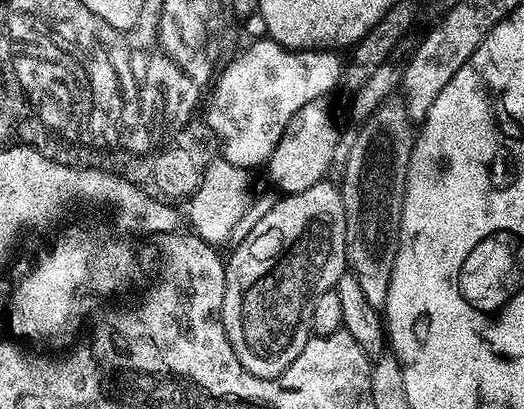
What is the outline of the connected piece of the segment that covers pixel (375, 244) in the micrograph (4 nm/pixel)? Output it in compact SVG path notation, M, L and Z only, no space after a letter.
M384 101L364 121L349 150L345 175L339 181L347 220L345 260L355 280L359 280L359 288L363 288L367 300L375 304L383 304L387 300L401 227L405 172L409 167L415 137L415 126L409 123L408 114L393 101Z

